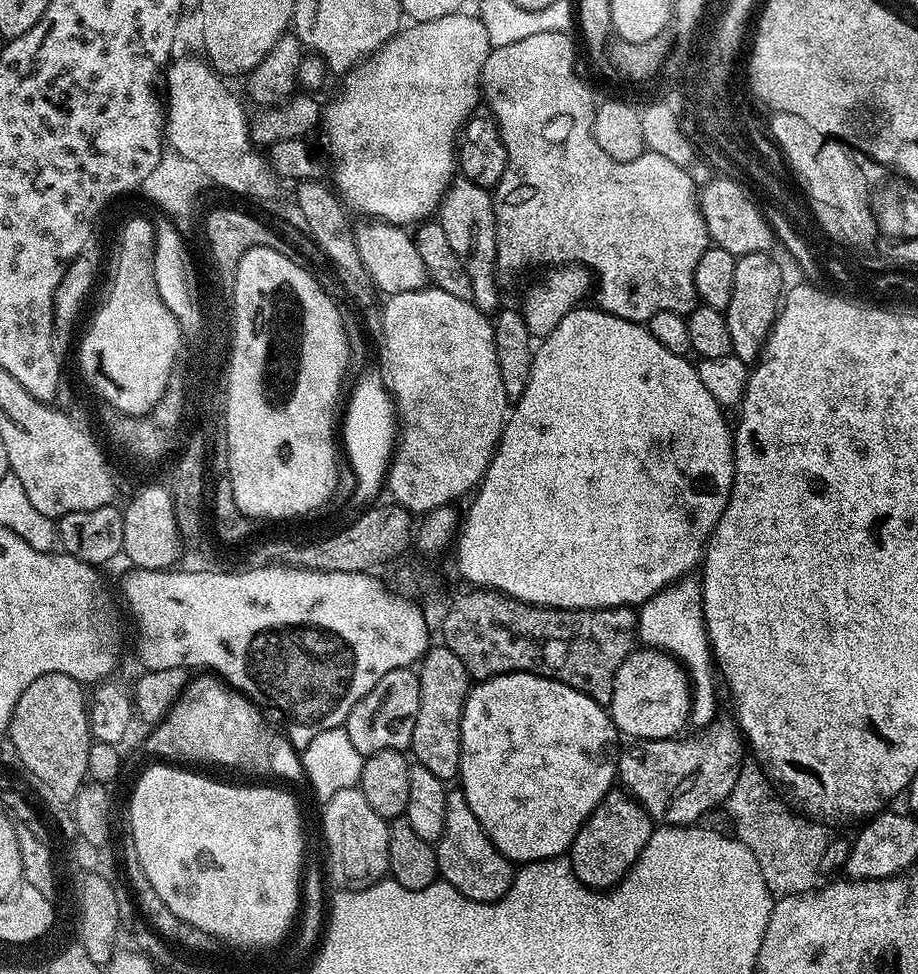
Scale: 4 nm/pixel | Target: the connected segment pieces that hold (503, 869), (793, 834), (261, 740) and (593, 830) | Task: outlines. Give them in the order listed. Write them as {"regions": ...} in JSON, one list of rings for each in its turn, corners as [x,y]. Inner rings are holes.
{"regions":[[[[449,791],[446,798],[446,826],[434,847],[439,875],[466,898],[489,904],[502,899],[510,890],[514,875],[513,861],[504,857],[494,842],[490,842],[486,830],[482,830],[482,822],[474,818],[474,810],[470,810],[470,802],[466,802],[463,791]]],[[[744,762],[740,767],[738,780],[734,790],[729,794],[726,807],[728,816],[736,823],[734,835],[758,858],[758,866],[762,866],[762,878],[766,878],[766,886],[772,891],[773,897],[792,896],[795,892],[811,892],[817,887],[819,862],[830,839],[829,829],[823,823],[817,822],[795,810],[782,799],[764,769],[755,762]]],[[[200,674],[197,678],[189,679],[188,686],[184,693],[174,702],[172,709],[167,712],[162,719],[151,729],[152,732],[148,736],[148,741],[145,742],[144,748],[148,752],[157,752],[159,759],[164,762],[179,762],[184,766],[200,766],[196,764],[209,764],[212,768],[221,768],[224,772],[237,772],[237,777],[248,778],[244,776],[277,776],[280,780],[301,780],[305,779],[304,763],[300,760],[300,752],[288,741],[287,736],[281,734],[269,721],[266,719],[263,712],[244,695],[243,692],[233,690],[223,679],[217,678],[212,674]]],[[[624,790],[607,792],[602,802],[580,827],[570,849],[572,869],[587,888],[607,890],[616,887],[620,879],[632,870],[632,864],[642,854],[654,821],[640,801],[633,800]]]]}

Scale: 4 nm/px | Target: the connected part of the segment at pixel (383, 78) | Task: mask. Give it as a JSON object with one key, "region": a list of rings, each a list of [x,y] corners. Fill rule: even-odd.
{"region":[[[461,10],[450,14],[446,18],[434,18],[430,22],[413,23],[411,26],[401,27],[400,31],[391,40],[387,40],[363,64],[356,65],[351,72],[343,77],[344,93],[329,108],[327,105],[322,116],[322,132],[328,135],[328,152],[332,155],[332,172],[336,175],[334,188],[342,197],[343,203],[353,213],[361,212],[364,215],[361,217],[379,218],[387,224],[416,226],[427,221],[431,217],[428,215],[431,212],[433,215],[439,209],[441,200],[448,193],[448,185],[452,183],[457,175],[458,137],[463,132],[464,125],[467,124],[469,118],[477,111],[478,105],[476,103],[481,103],[480,75],[486,66],[488,53],[493,49],[490,38],[486,38],[486,26],[482,26],[479,15],[467,16],[466,13],[467,11]]]}

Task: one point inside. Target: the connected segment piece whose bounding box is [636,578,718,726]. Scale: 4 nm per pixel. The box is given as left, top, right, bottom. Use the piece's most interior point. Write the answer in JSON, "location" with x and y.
{"location":[673,621]}

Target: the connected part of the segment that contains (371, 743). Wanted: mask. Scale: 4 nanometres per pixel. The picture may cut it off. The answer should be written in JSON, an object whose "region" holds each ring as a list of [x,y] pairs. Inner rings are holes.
{"region":[[[395,668],[370,690],[350,710],[346,727],[350,734],[350,742],[354,742],[354,750],[358,750],[366,758],[378,754],[382,750],[404,752],[412,747],[414,722],[418,718],[420,705],[420,677],[412,668]]]}

